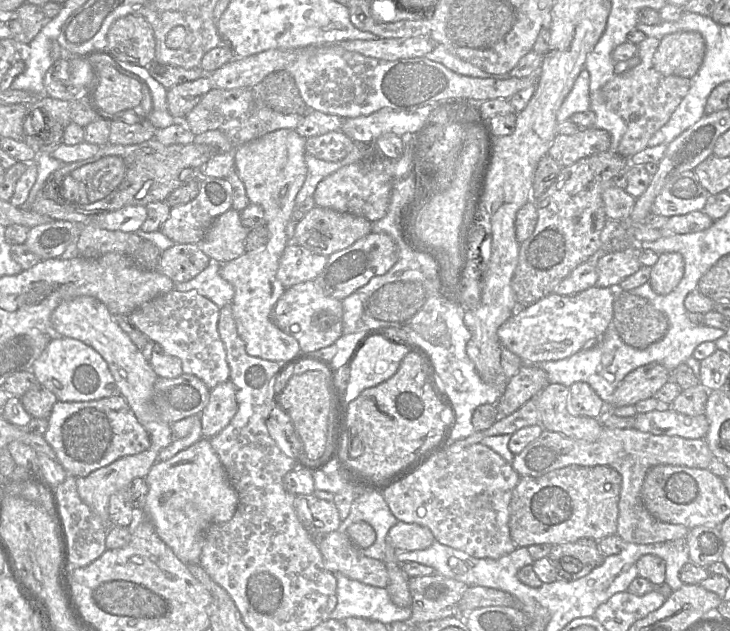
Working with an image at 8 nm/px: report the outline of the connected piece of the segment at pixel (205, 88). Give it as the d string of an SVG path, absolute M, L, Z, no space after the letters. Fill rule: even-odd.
M208 74L167 89L167 110L176 119L184 121L186 115L197 105L204 95L213 88Z

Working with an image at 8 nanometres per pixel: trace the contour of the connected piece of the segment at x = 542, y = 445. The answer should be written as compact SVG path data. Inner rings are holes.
M603 428L594 442L573 439L549 430L515 455L512 467L522 476L540 477L570 465L593 467L604 465L614 468L622 477L618 502L617 535L624 542L652 544L675 539L686 539L689 529L681 524L670 524L656 519L644 506L641 490L647 472L657 465L686 466L708 469L713 453L705 439L685 439L679 436L654 435L637 429Z

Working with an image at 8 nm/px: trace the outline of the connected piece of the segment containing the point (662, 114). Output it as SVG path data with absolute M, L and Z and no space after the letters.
M646 37L637 46L640 63L622 74L615 75L602 88L602 96L608 108L618 114L627 125L626 133L617 149L627 159L648 147L651 137L669 121L691 86L691 79L663 75L654 69L652 60L660 40Z

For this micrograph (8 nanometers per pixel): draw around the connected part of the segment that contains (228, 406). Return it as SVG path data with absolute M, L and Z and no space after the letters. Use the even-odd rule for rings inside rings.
M227 380L210 390L209 400L200 414L202 438L210 439L223 430L237 412L234 384Z

